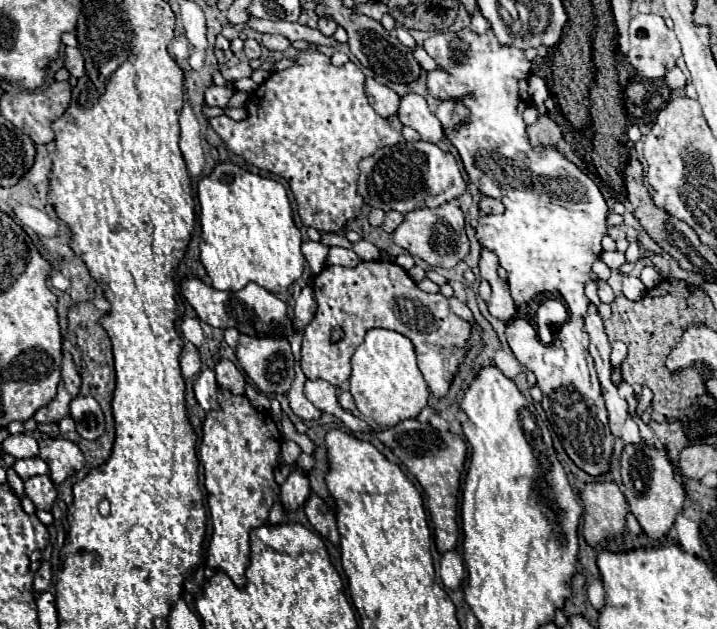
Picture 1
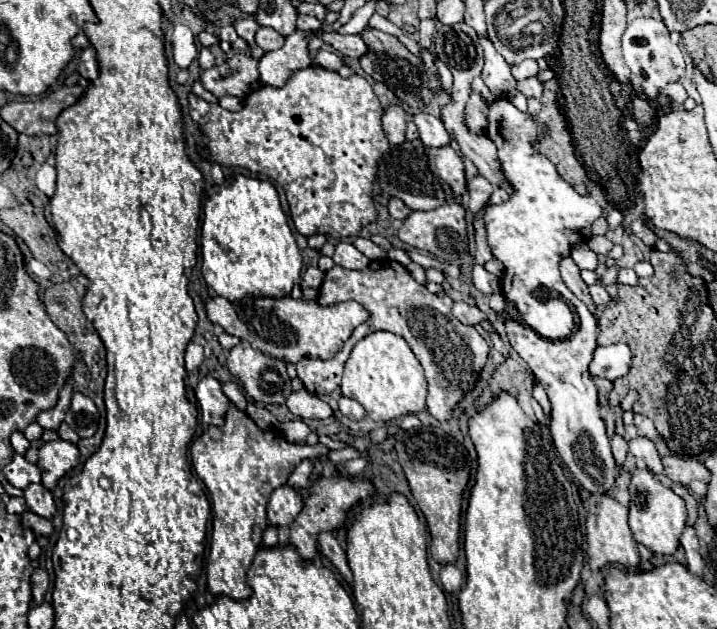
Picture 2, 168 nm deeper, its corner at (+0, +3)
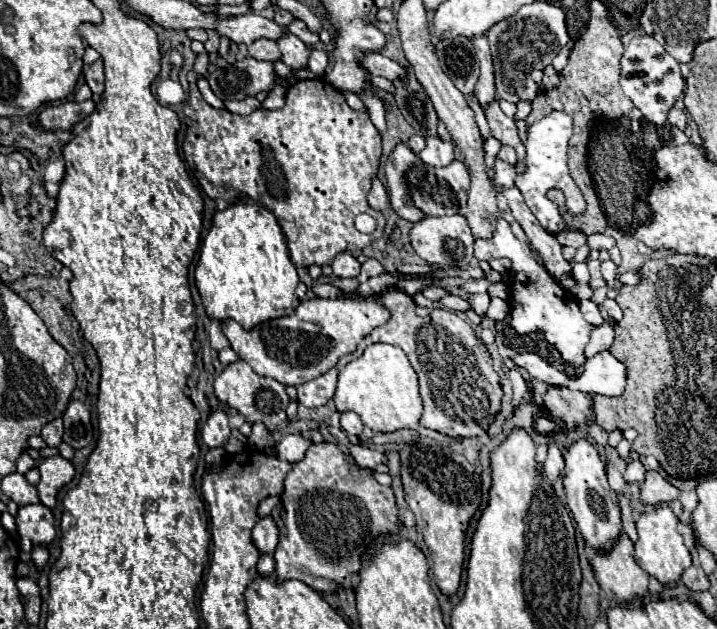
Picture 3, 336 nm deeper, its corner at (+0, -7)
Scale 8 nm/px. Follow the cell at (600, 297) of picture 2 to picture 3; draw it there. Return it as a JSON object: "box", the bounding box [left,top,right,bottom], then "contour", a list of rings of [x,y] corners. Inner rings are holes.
{"box":[579,299,605,327],"contour":[[[589,299],[587,301],[579,301],[579,307],[581,307],[581,313],[583,313],[585,321],[591,323],[593,327],[599,327],[599,325],[605,323],[605,319],[599,313],[599,307],[593,301],[589,301]]]}

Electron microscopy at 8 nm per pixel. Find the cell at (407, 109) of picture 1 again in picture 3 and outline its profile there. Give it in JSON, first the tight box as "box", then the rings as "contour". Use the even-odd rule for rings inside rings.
{"box":[419,137,455,167],"contour":[[[429,137],[427,147],[419,153],[421,161],[431,167],[445,167],[449,165],[455,155],[453,155],[453,143],[445,143],[439,137]]]}

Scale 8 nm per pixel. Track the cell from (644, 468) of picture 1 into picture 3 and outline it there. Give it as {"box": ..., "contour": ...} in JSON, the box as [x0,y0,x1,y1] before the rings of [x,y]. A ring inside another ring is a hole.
{"box":[635,505,691,587],"contour":[[[669,505],[655,507],[655,513],[643,513],[635,519],[639,539],[635,543],[635,561],[643,571],[655,577],[665,587],[675,587],[681,579],[681,573],[691,565],[689,549],[683,543],[683,537],[677,533],[679,519],[669,509]]]}

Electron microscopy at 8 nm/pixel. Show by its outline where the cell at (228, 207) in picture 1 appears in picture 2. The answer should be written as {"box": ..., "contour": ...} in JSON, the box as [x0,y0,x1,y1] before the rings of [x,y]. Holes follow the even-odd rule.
{"box":[201,175,301,301],"contour":[[[231,175],[225,183],[207,189],[201,255],[207,285],[229,301],[239,301],[247,295],[287,297],[301,279],[301,251],[281,209],[277,189],[269,181],[245,175]]]}

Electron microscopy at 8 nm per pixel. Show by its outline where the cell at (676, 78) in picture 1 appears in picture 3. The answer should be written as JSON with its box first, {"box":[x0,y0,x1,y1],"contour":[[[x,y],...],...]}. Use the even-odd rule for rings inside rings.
{"box":[668,107,687,131],"contour":[[[673,107],[673,111],[669,111],[668,122],[671,125],[675,125],[675,127],[679,127],[681,131],[685,131],[685,127],[687,127],[687,115],[681,109]]]}

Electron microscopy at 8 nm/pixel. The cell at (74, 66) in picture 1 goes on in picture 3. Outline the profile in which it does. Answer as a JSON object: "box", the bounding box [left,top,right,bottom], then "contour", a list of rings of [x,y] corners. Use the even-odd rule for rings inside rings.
{"box":[85,61,105,95],"contour":[[[95,61],[91,63],[89,67],[85,67],[85,81],[87,85],[91,87],[93,95],[101,95],[103,93],[103,83],[105,83],[105,77],[103,77],[103,63],[101,61]]]}

